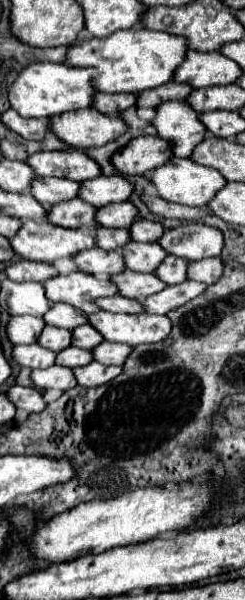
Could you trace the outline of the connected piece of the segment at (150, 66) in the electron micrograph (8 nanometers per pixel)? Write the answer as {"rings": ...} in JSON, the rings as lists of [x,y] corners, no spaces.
{"rings":[[[134,28],[134,30],[118,30],[110,34],[108,38],[92,38],[86,42],[76,42],[68,50],[68,64],[72,66],[92,66],[98,70],[98,80],[94,82],[100,92],[142,92],[148,88],[162,86],[174,78],[176,68],[184,62],[186,52],[186,40],[180,36],[170,36],[168,32],[150,32],[148,28]]]}

